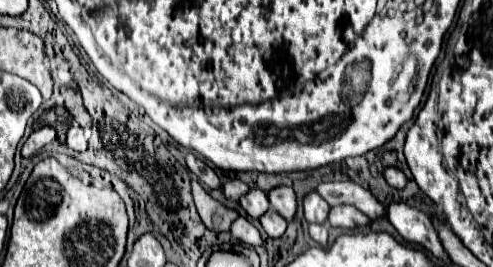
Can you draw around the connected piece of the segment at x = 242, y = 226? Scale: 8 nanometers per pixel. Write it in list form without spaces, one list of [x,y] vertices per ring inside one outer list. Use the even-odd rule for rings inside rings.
[[[238,217],[238,219],[234,221],[234,225],[232,225],[230,231],[232,231],[232,235],[234,235],[238,241],[242,241],[242,243],[246,243],[246,245],[252,245],[252,247],[262,245],[262,239],[260,239],[258,229],[256,229],[246,217]]]

